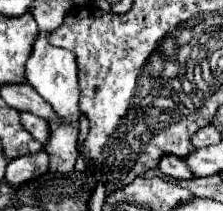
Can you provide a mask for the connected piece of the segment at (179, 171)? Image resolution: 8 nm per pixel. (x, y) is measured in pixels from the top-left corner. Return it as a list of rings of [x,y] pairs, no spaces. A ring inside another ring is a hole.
[[[164,155],[160,159],[158,169],[172,179],[192,179],[192,175],[186,171],[188,167],[184,165],[184,161],[180,161],[178,157],[172,157],[172,155]]]

